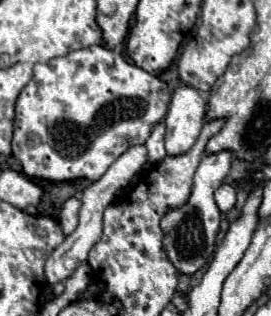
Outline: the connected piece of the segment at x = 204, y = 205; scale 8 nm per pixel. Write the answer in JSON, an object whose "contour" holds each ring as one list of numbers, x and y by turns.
{"contour":[[227,151,203,157,195,173,195,185,193,185,189,201,177,209,167,209,167,213,161,217,163,249,179,275,193,277,213,257,215,241,217,241,219,225,221,225,221,211,215,205,213,193,223,183,225,175,229,173,229,165,231,165,231,153]]}

